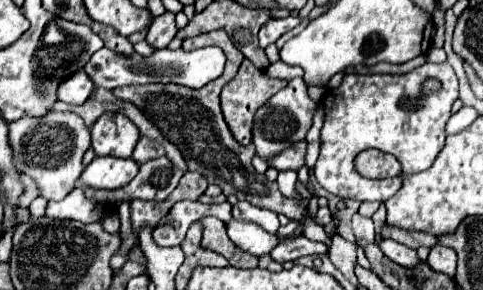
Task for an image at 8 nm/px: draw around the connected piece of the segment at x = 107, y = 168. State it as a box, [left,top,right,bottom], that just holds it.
[78,157,140,189]

